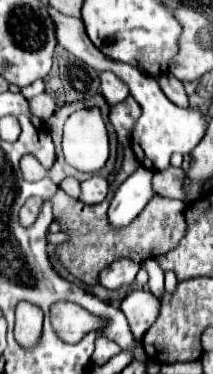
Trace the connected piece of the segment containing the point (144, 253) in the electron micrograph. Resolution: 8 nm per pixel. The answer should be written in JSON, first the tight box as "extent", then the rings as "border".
{"extent":[53,149,185,285],"border":[[[124,149],[124,158],[122,166],[116,179],[109,186],[109,192],[103,203],[99,205],[83,205],[77,199],[65,195],[61,189],[55,193],[53,201],[53,215],[55,221],[59,221],[61,231],[69,235],[67,241],[57,245],[57,259],[63,263],[63,267],[77,277],[79,281],[83,281],[85,285],[97,285],[97,275],[101,269],[105,269],[107,265],[111,265],[117,259],[131,259],[135,263],[143,263],[147,259],[155,259],[157,255],[163,255],[167,251],[173,251],[177,247],[177,243],[183,239],[183,231],[185,231],[185,203],[175,201],[175,199],[167,199],[161,195],[155,195],[145,209],[141,211],[141,215],[137,215],[137,219],[123,229],[115,229],[109,227],[105,215],[107,215],[107,207],[109,207],[115,190],[119,185],[127,179],[139,167],[139,163],[135,161],[135,155],[131,149]]]}

